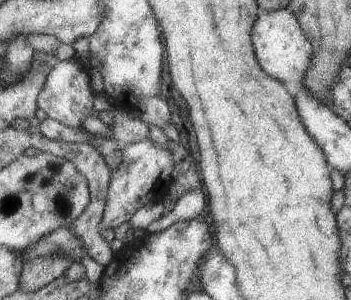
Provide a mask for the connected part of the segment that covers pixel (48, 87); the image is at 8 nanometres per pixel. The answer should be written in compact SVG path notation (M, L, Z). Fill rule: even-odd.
M79 57L70 60L54 60L47 73L46 83L38 96L38 107L44 110L49 118L55 119L68 127L81 127L84 119L92 113L92 103L96 92L90 86L90 75Z

